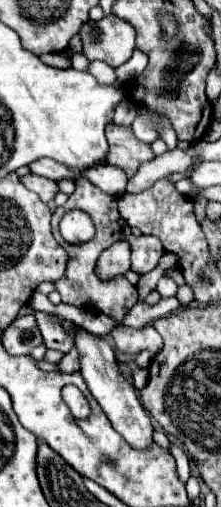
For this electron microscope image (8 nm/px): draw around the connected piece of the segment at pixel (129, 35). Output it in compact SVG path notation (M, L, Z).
M111 16L87 20L79 30L83 54L89 60L103 60L117 68L127 62L135 50L135 30L129 22Z

